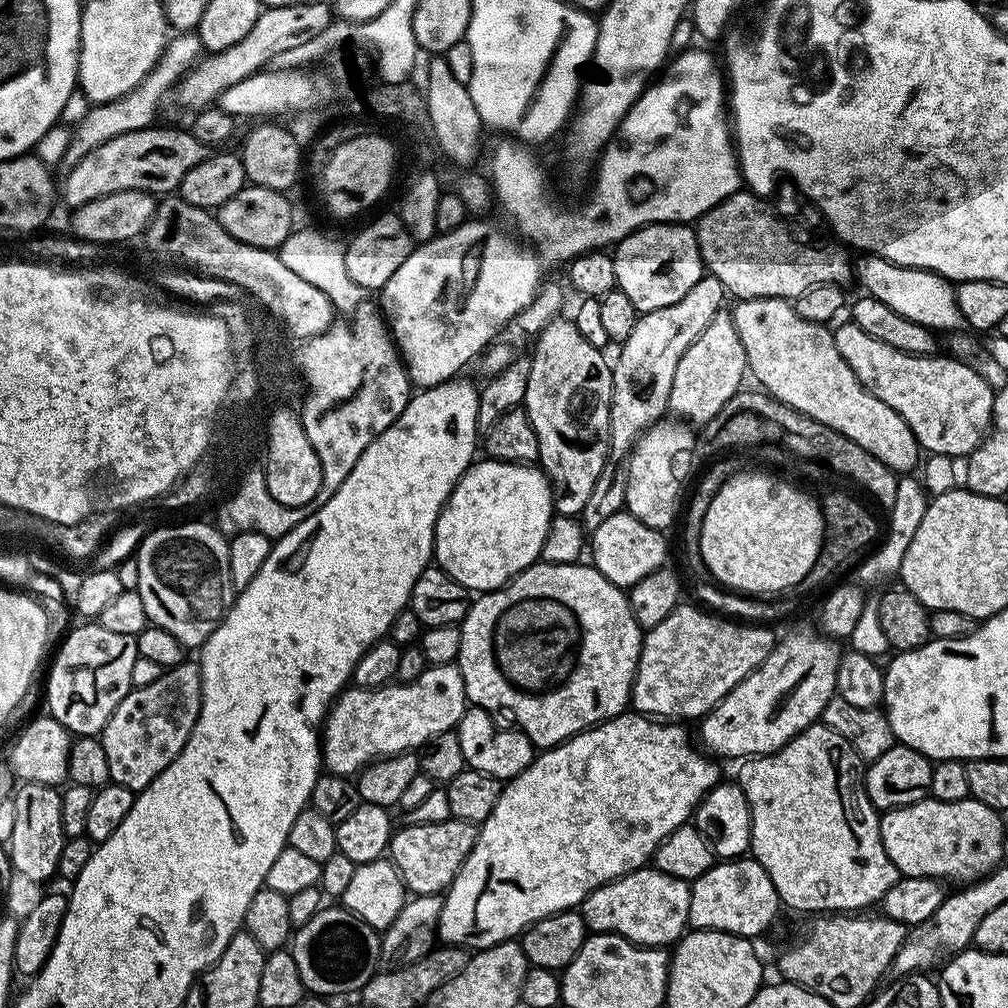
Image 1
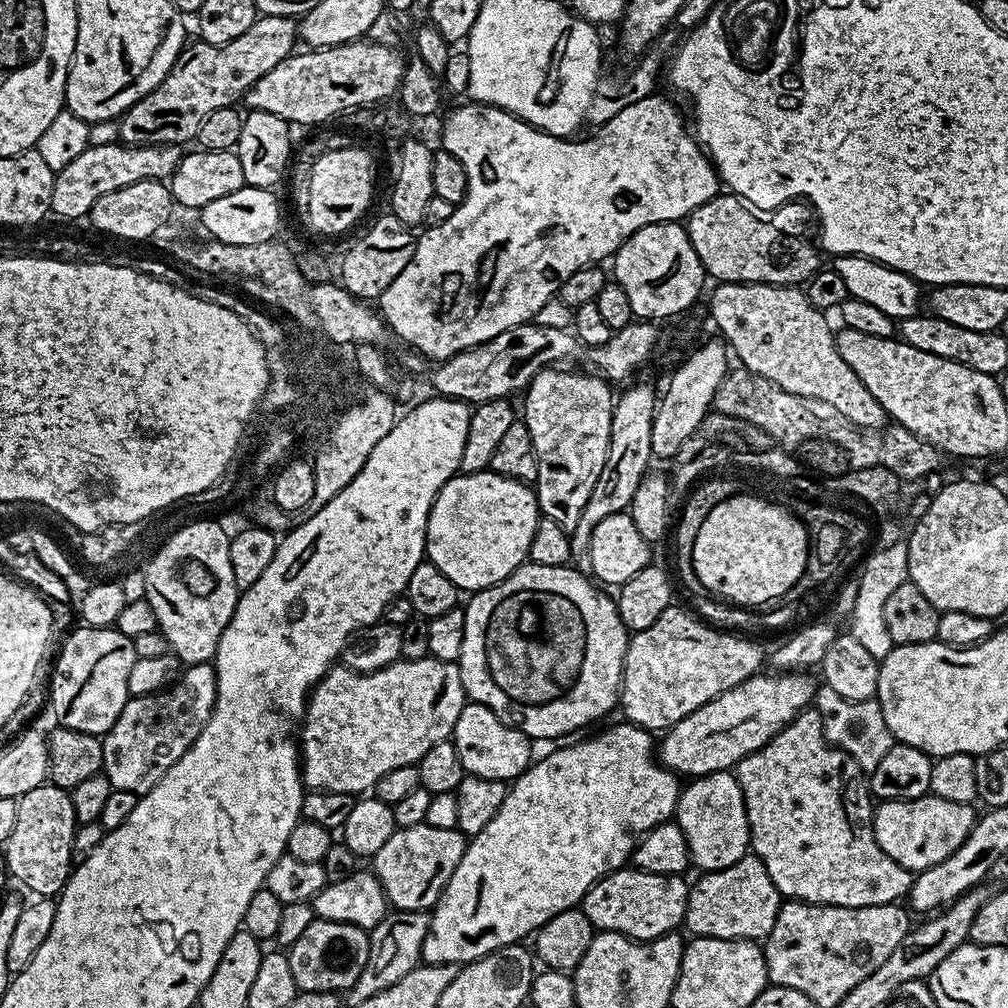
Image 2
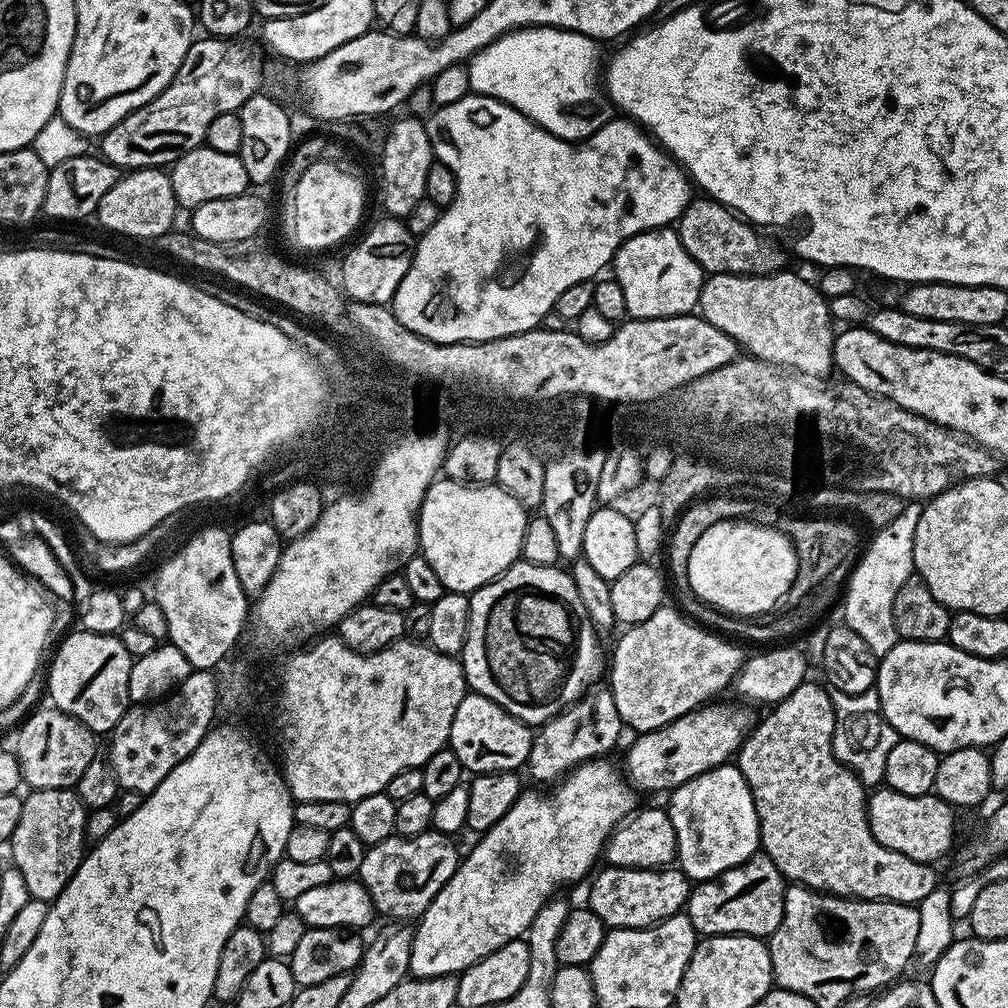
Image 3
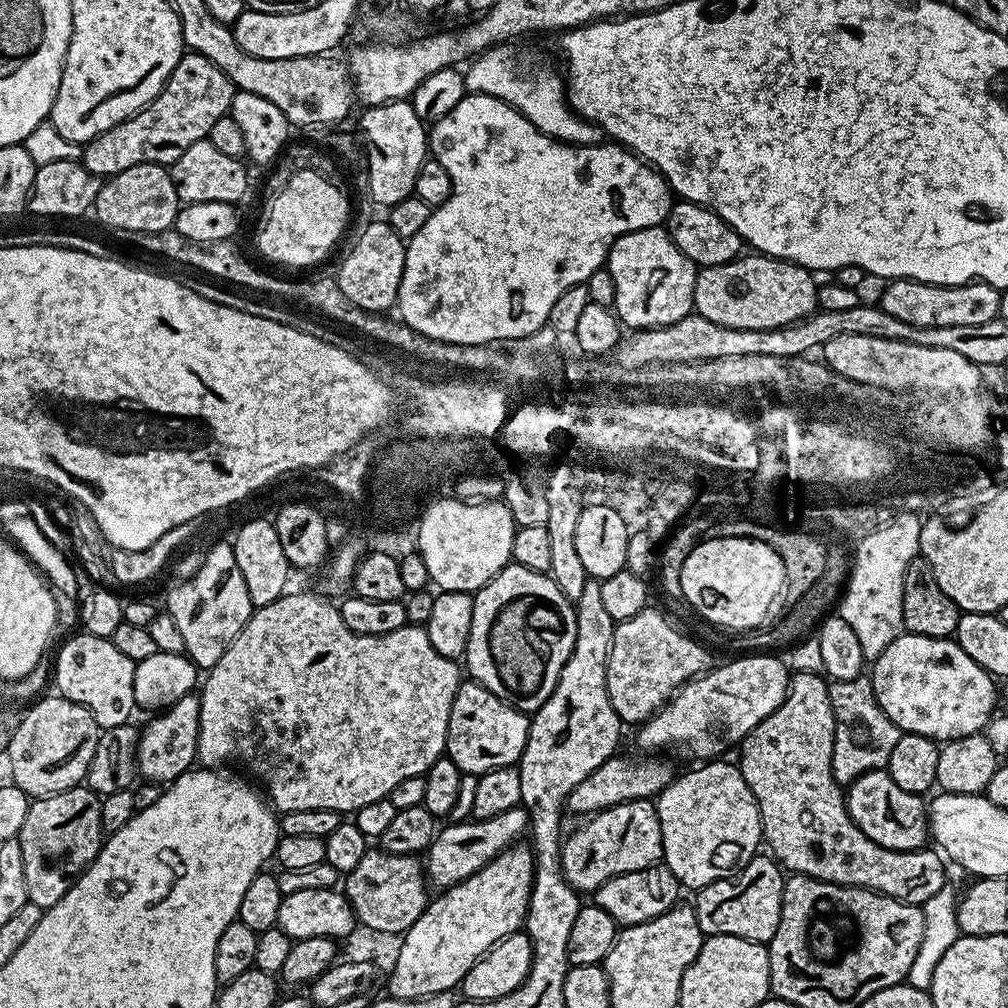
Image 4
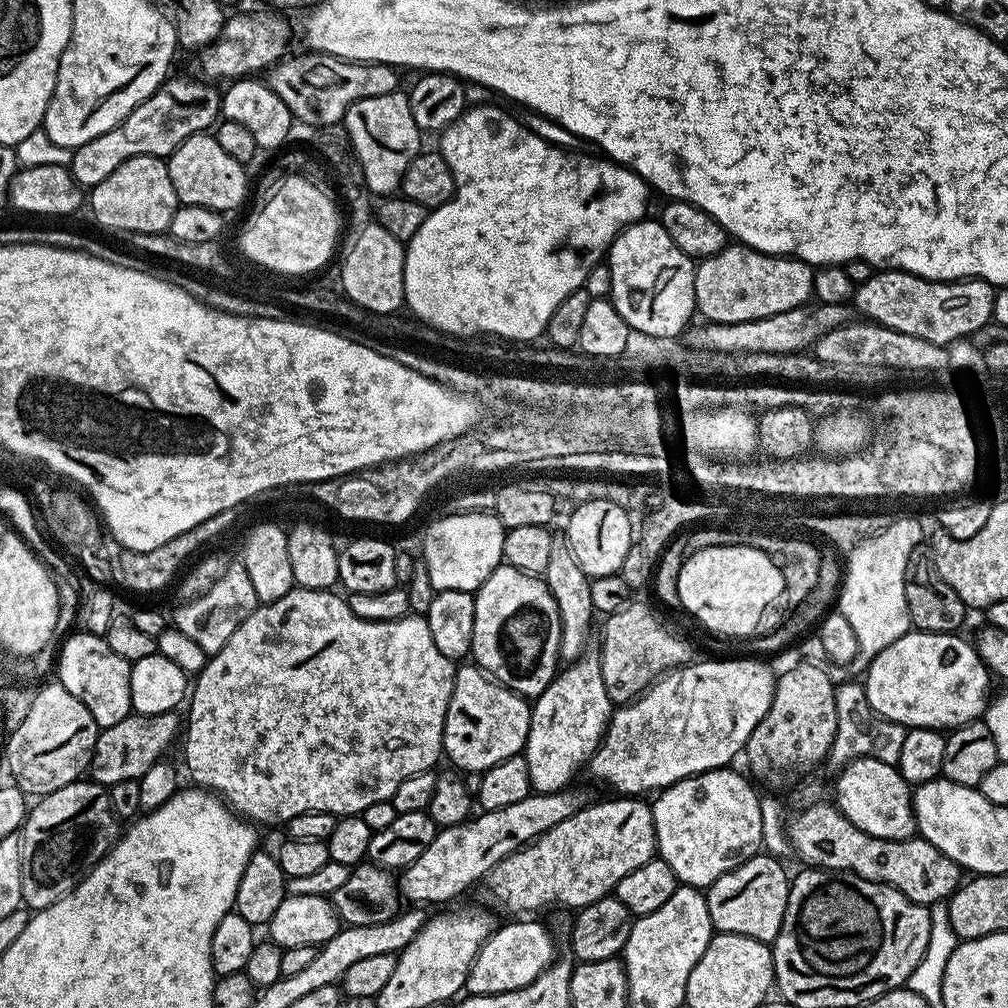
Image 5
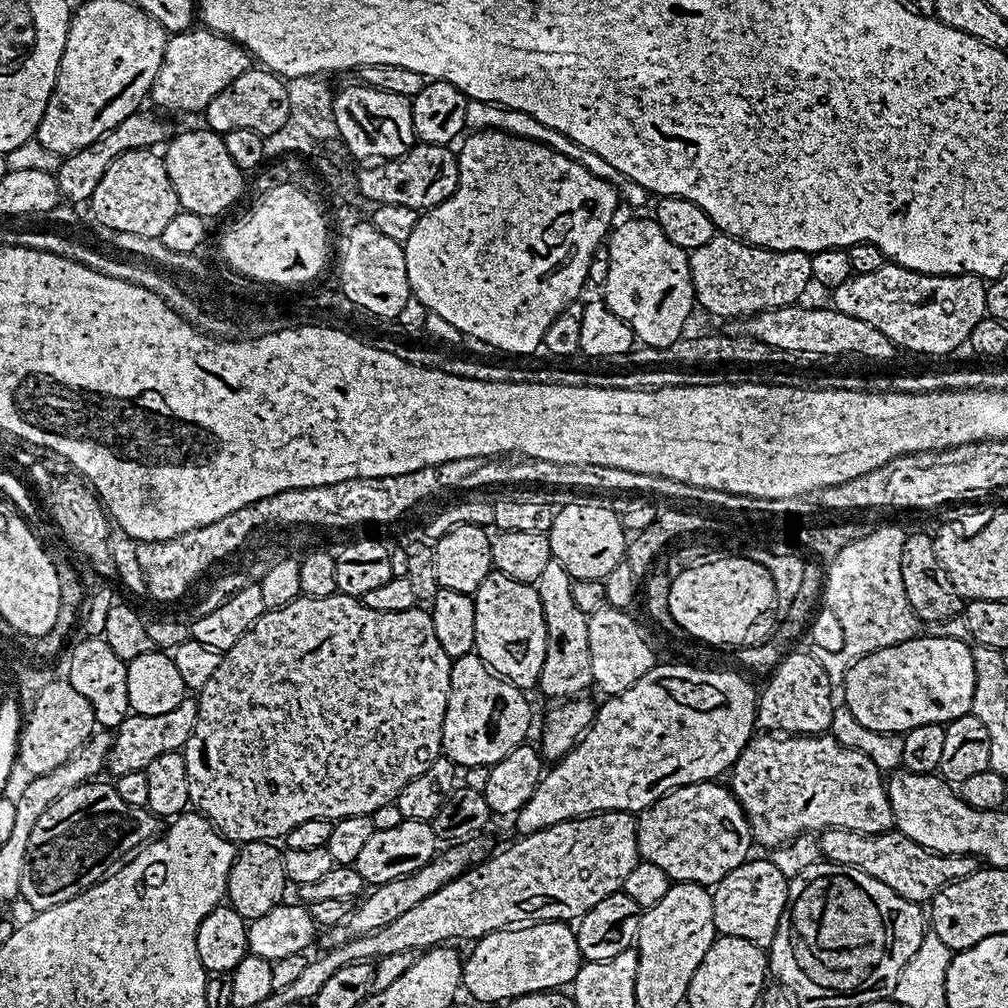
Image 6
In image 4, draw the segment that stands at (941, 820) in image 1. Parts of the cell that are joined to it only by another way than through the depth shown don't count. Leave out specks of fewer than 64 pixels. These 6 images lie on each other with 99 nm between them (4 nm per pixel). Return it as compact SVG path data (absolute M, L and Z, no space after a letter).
M887 770L862 774L853 784L847 785L846 799L853 822L860 827L862 834L866 834L866 838L878 842L878 846L899 852L914 852L923 849L927 845L924 843L929 843L925 797L902 790Z

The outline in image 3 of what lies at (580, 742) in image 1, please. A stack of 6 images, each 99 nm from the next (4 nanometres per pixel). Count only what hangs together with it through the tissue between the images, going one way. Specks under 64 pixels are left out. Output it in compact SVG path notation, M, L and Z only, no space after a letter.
M608 758L588 760L573 768L549 791L553 791L549 796L521 791L514 806L506 810L502 822L494 822L494 826L477 839L480 841L469 850L468 856L466 852L450 882L438 890L434 902L430 902L415 925L408 967L415 979L456 976L482 958L494 954L494 950L506 946L506 942L521 939L527 933L530 922L534 922L534 914L538 914L548 900L564 890L560 888L578 883L597 867L596 859L601 859L612 831L638 808L636 789L628 785L617 765L615 768L610 761Z

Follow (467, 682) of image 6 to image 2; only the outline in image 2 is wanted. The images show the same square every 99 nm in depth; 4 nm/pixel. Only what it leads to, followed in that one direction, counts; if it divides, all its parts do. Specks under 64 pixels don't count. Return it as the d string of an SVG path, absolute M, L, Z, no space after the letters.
M465 703L450 739L456 745L458 758L462 758L465 773L470 776L511 782L527 770L533 759L529 736L502 723L484 704Z

